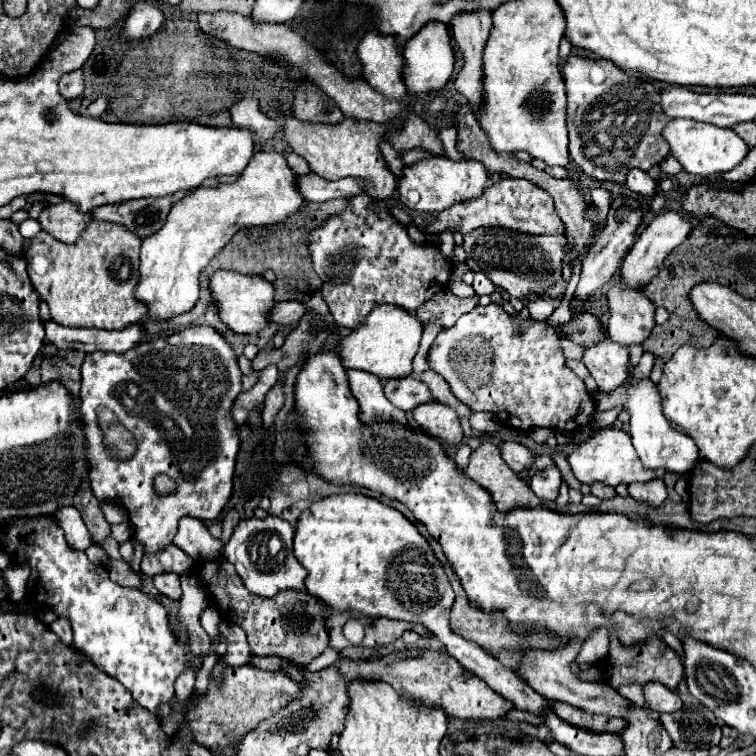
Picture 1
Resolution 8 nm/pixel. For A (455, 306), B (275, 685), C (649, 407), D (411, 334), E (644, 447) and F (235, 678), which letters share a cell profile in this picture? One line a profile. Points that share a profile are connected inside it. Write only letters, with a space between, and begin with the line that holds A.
A
B F
C E
D

